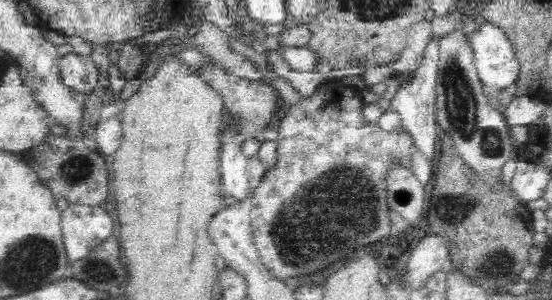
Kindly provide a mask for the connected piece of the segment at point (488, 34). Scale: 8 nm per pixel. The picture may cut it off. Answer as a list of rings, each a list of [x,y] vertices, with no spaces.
[[[482,22],[482,28],[474,32],[472,37],[474,37],[476,68],[486,90],[499,96],[512,86],[516,87],[520,78],[520,63],[505,33],[493,24]]]

